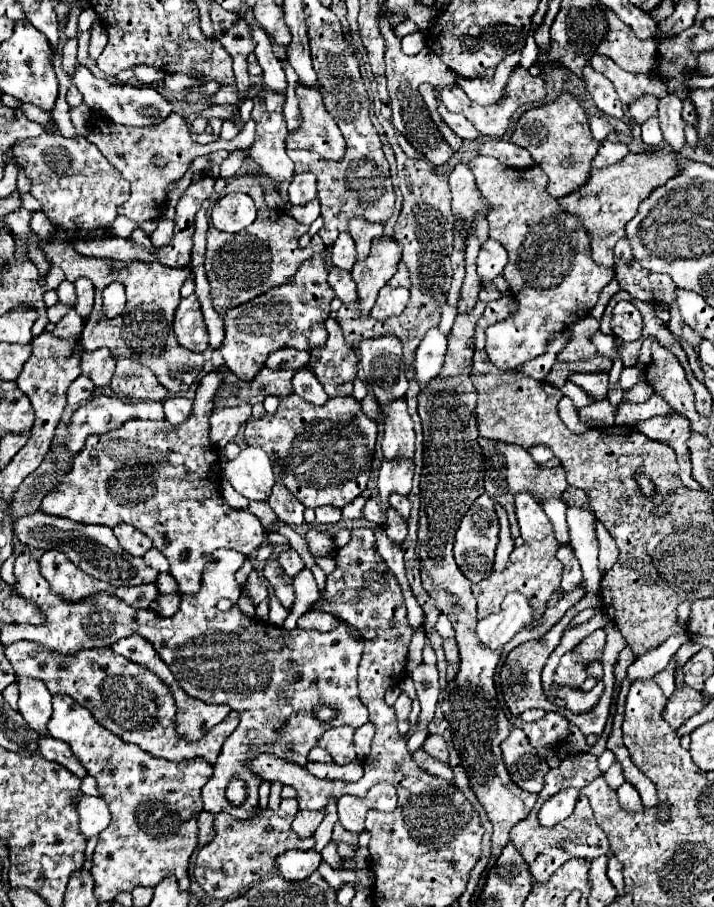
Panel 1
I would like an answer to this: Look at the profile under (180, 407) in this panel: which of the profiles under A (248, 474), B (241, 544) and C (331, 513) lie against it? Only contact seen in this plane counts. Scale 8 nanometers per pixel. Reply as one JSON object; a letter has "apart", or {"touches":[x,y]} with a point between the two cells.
{"A":"apart","B":{"touches":[184,420]},"C":"apart"}

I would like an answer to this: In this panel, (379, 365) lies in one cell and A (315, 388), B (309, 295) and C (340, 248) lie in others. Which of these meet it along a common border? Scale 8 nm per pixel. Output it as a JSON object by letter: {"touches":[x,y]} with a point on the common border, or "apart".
{"A":"apart","B":"apart","C":"apart"}

